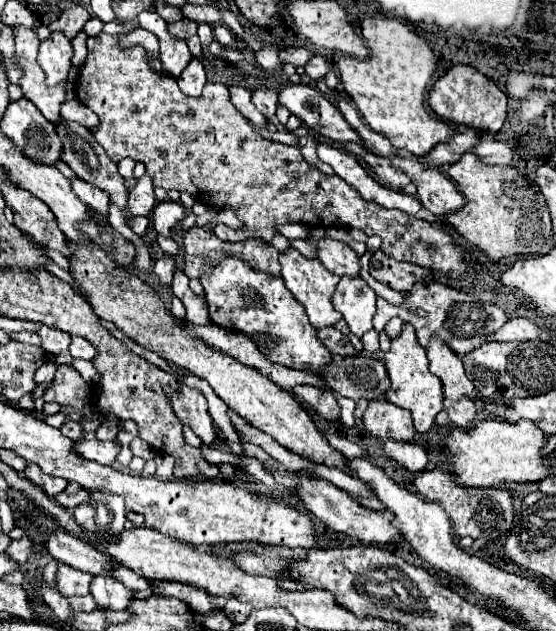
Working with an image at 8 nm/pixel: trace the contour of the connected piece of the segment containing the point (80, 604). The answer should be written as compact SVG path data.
M87 595L87 597L71 597L71 599L69 599L69 603L71 603L71 607L73 607L73 611L75 611L75 613L97 609L95 599L91 599L89 595Z

